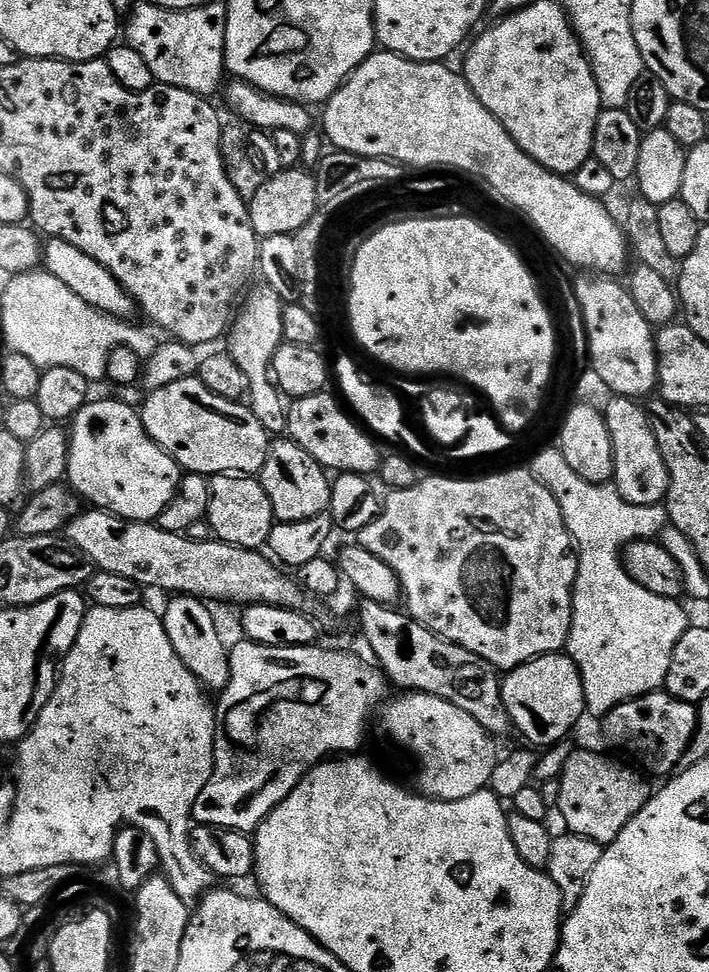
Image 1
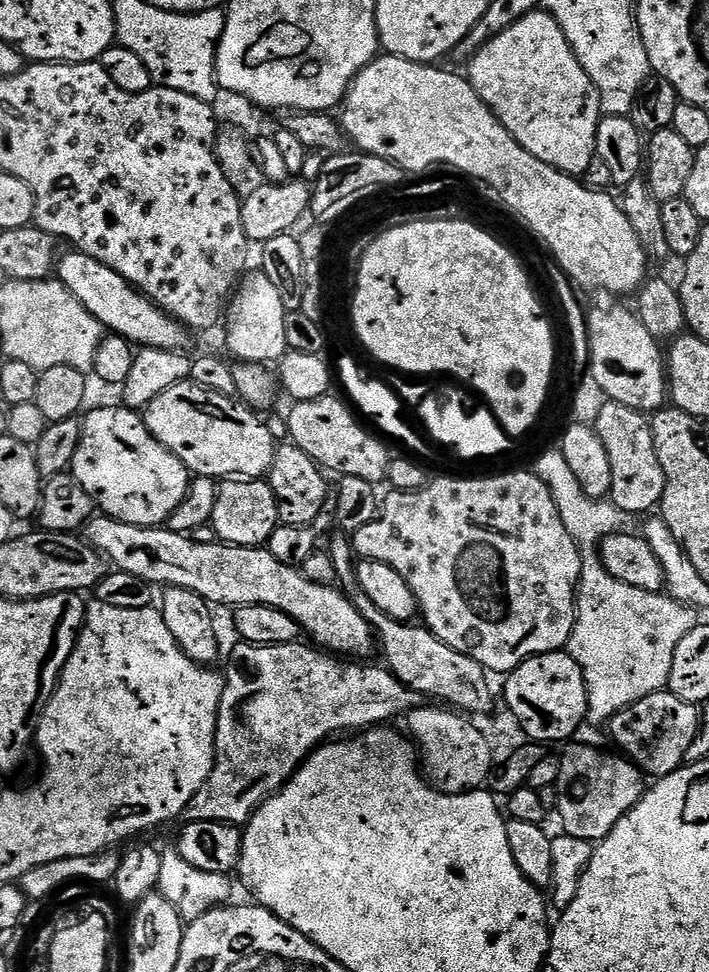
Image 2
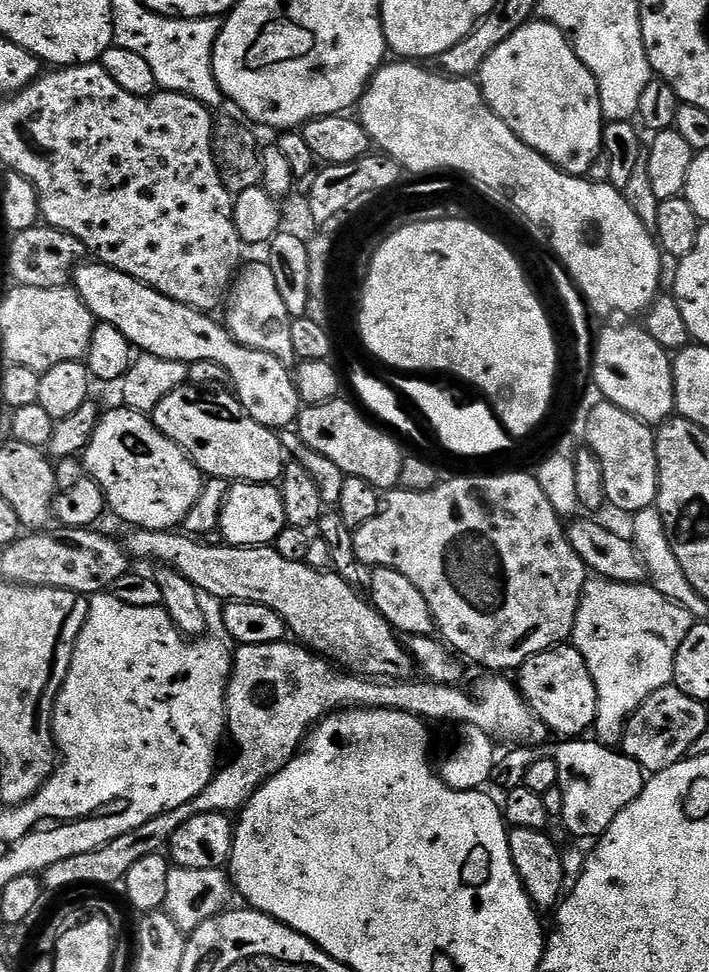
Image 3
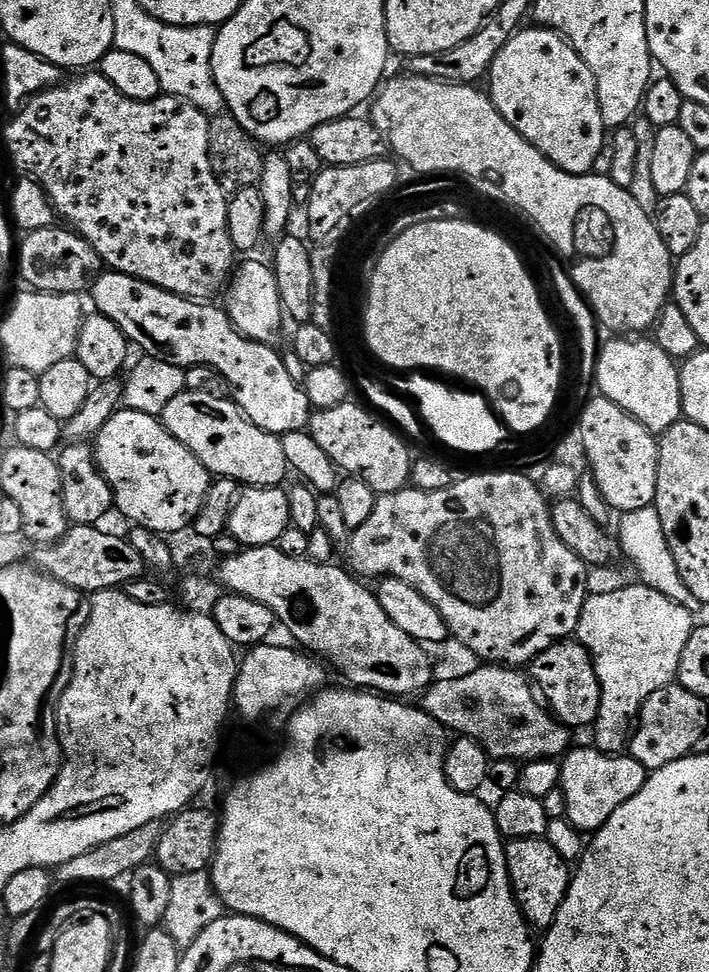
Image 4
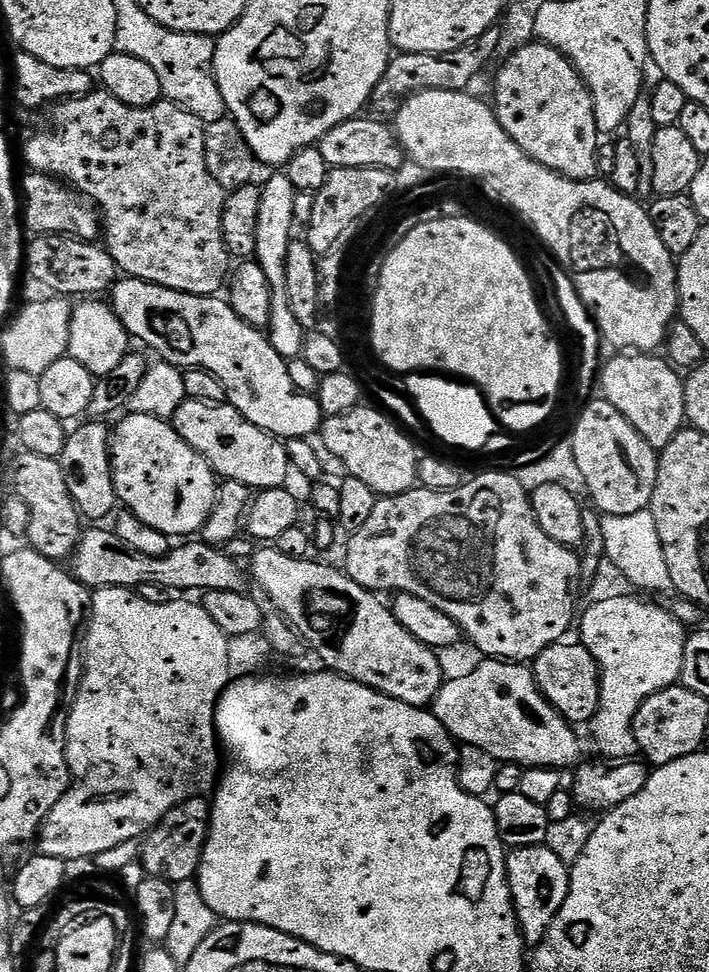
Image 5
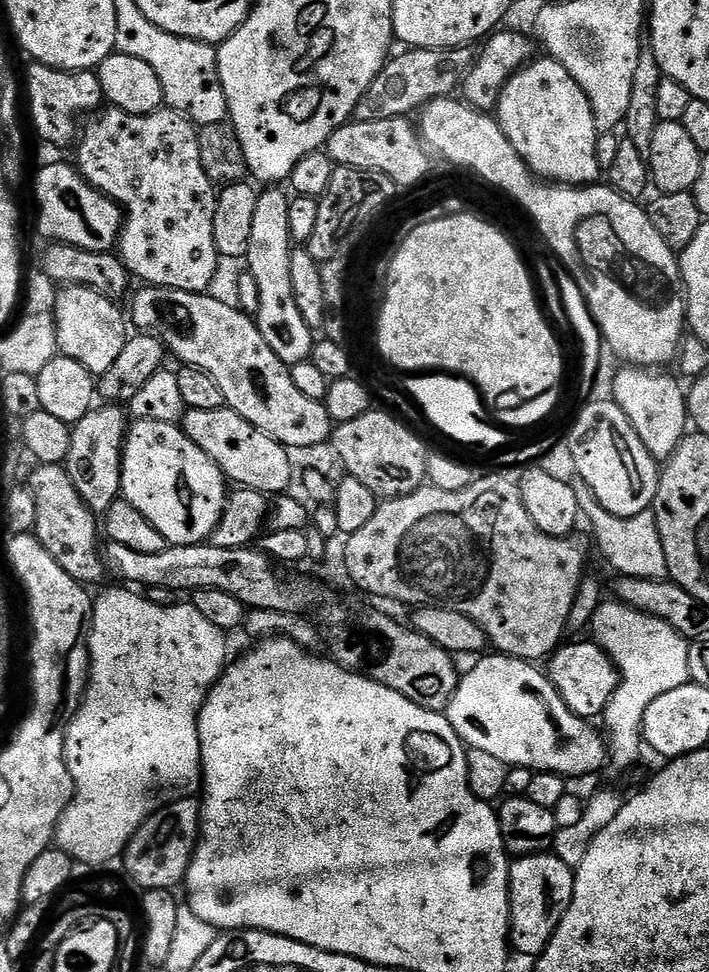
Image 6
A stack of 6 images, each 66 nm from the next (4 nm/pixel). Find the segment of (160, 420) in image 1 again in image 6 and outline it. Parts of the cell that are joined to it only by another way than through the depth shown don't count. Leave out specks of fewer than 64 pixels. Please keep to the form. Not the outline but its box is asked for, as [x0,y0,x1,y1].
[182,406,292,494]

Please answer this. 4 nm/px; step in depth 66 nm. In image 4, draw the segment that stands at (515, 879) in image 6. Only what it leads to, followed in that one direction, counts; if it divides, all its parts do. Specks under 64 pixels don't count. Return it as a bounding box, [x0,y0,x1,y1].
[504,839,570,930]

